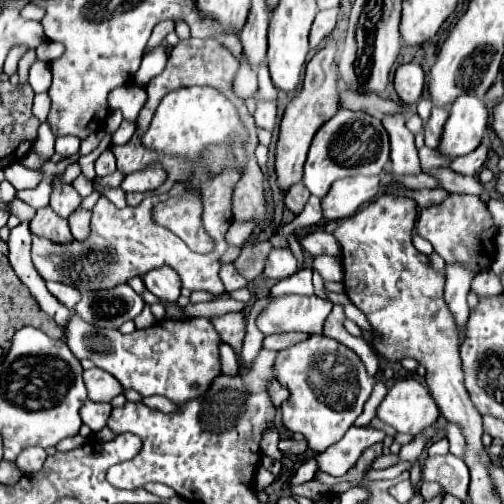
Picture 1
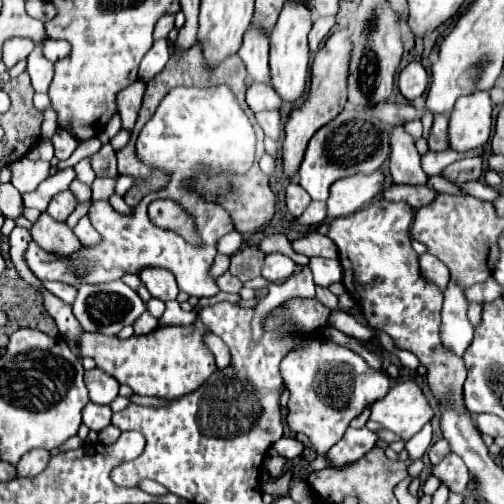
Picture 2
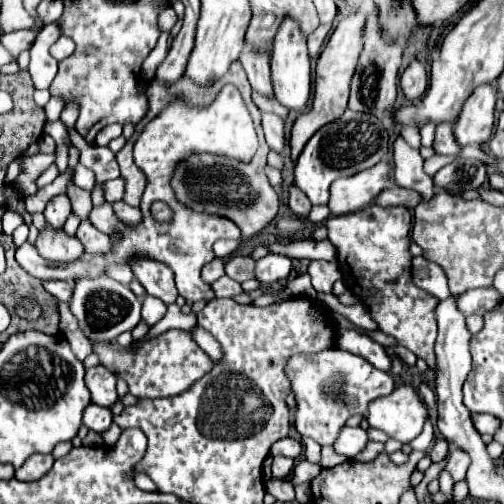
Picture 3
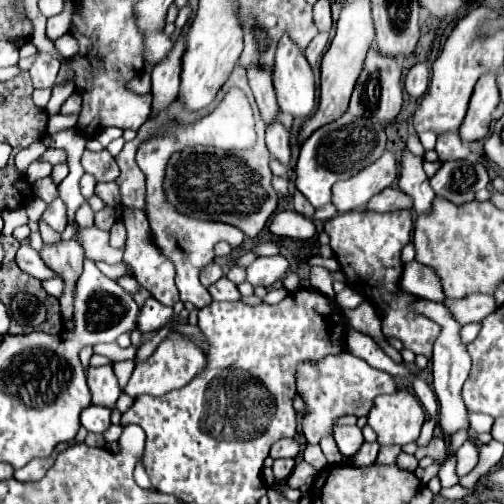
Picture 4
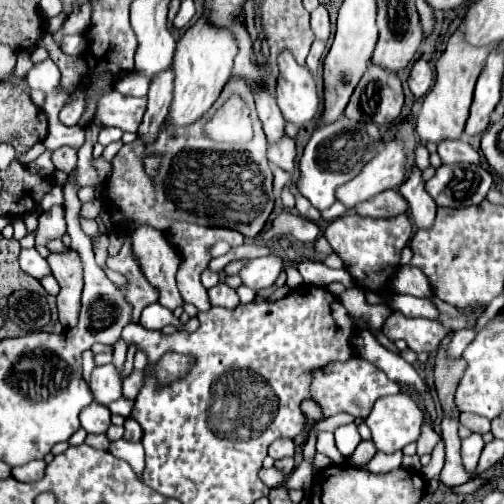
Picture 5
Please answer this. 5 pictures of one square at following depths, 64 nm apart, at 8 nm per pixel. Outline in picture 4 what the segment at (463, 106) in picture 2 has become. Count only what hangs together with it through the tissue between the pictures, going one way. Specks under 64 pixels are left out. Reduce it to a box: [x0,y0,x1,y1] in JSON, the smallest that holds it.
[460,74,500,144]

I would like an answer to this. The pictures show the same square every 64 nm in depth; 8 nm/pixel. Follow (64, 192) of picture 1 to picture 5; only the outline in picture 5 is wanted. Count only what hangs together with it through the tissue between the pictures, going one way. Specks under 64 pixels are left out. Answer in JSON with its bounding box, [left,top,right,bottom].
[36,206,66,246]

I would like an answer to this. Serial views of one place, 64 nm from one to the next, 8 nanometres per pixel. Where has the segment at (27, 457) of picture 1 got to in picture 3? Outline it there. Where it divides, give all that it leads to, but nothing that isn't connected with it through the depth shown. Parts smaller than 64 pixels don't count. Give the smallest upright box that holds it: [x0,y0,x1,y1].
[16,454,54,482]

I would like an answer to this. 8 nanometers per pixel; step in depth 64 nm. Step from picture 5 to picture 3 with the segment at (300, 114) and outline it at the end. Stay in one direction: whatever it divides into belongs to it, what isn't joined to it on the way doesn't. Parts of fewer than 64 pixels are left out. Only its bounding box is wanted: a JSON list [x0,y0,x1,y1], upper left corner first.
[270,20,312,112]

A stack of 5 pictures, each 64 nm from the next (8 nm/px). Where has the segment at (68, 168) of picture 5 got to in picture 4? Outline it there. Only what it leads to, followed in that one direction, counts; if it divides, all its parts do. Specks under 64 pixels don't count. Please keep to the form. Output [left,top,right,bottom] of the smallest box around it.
[42,150,68,166]

